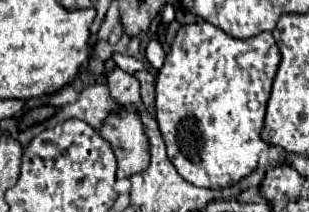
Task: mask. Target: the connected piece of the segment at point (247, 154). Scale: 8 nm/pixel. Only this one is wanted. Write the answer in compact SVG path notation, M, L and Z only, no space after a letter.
M192 23L180 27L170 51L166 53L166 61L156 75L154 109L168 157L174 161L174 167L186 181L198 187L224 189L248 177L256 169L260 153L268 149L268 145L260 139L260 131L280 59L280 49L270 31L248 39L236 39L210 23Z

